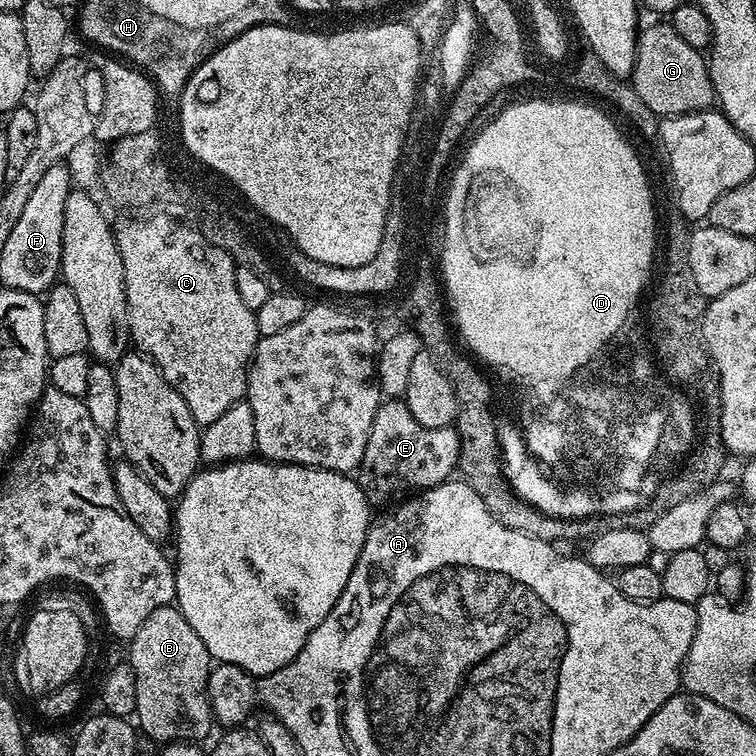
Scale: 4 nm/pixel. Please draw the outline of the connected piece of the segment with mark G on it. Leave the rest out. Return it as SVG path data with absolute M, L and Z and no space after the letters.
M671 23L652 24L645 32L643 29L639 33L636 41L635 66L632 67L630 83L642 102L659 117L681 116L688 112L707 111L715 103L715 92L712 79L709 76L708 65L701 49L689 46L678 35L678 30L672 28Z

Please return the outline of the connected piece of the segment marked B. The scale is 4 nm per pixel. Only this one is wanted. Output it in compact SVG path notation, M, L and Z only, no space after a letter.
M175 606L167 608L159 608L154 610L154 614L150 614L150 618L146 618L146 622L142 622L142 626L138 626L138 634L134 634L130 643L127 645L128 656L127 663L132 665L134 670L134 678L136 679L136 689L138 690L138 698L136 699L135 719L138 721L138 728L141 733L144 732L152 740L157 740L157 745L167 746L177 742L200 742L200 739L211 730L214 725L214 717L212 715L212 704L208 701L208 676L212 673L214 661L208 655L206 646L202 646L202 638L198 638L198 634L194 634L194 626L190 626L190 622L186 622L186 618L180 613L180 609Z

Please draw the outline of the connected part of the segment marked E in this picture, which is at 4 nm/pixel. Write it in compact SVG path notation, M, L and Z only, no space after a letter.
M385 399L370 426L366 454L358 469L358 483L369 505L391 505L405 494L419 494L453 479L459 463L460 436L455 427L422 426L414 419L414 414L410 414L403 399Z

